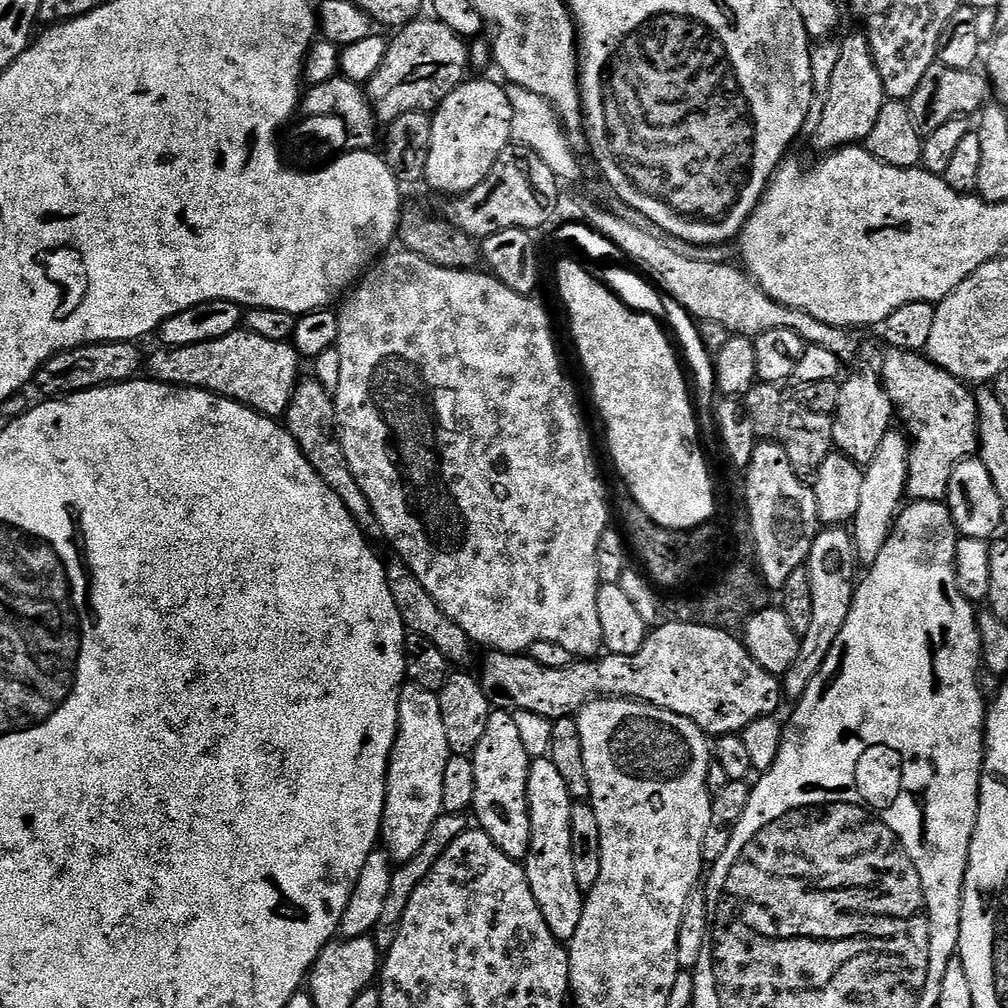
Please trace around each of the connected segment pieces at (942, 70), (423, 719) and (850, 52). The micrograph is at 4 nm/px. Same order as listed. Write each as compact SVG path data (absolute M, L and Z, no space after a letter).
M937 62L930 66L930 70L926 70L926 74L922 74L922 82L918 82L918 90L914 90L907 106L910 118L914 118L914 130L918 130L923 138L946 122L975 117L989 100L990 85L983 71L972 68L954 70L954 66Z
M405 683L400 689L398 718L400 729L396 732L392 756L388 760L388 785L380 839L393 861L402 865L422 850L422 842L430 838L430 826L434 826L444 812L442 778L452 751L450 742L446 742L446 726L442 722L442 706L437 693L422 690L422 686L417 684Z
M856 30L856 32L852 32L849 34L848 37L845 38L844 41L839 41L838 44L838 63L834 66L834 75L830 78L830 90L826 90L826 94L822 97L822 103L824 104L821 106L819 105L818 108L818 116L820 112L820 121L816 124L816 133L812 136L812 144L814 147L820 151L820 154L827 154L829 152L834 152L838 148L850 148L856 145L859 145L867 136L870 134L870 130L874 130L874 121L878 118L878 113L882 111L882 106L885 102L885 95L884 95L884 87L882 86L882 78L878 75L878 68L874 66L874 58L872 57L872 51L870 50L870 46L868 45L868 40L864 37L863 31Z

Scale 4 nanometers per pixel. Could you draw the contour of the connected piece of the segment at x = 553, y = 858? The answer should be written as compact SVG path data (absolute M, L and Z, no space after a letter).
M536 758L528 766L528 813L530 814L530 850L524 864L524 872L530 882L530 890L534 890L534 902L538 902L538 910L542 910L542 918L546 918L546 926L554 934L554 938L567 942L574 938L574 930L578 930L578 922L582 922L585 893L581 892L578 881L574 878L574 854L570 854L570 810L574 801L570 790L566 790L566 782L562 774L558 774L558 766L550 758Z

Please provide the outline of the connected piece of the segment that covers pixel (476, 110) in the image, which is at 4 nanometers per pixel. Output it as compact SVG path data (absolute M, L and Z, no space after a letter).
M465 79L463 84L451 92L440 103L432 116L432 129L430 130L430 159L426 161L426 174L424 180L436 192L441 192L441 197L457 198L474 190L483 180L486 180L491 167L506 150L506 146L513 143L512 138L512 111L510 98L507 91L499 88L492 80Z

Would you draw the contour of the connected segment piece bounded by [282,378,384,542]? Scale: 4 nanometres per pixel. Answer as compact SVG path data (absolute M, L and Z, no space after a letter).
M304 378L296 385L292 391L292 397L288 403L288 410L282 417L283 423L288 429L288 433L298 442L304 457L314 466L314 470L342 498L342 506L350 510L350 514L356 520L357 526L368 537L369 541L376 542L383 537L384 531L370 506L370 498L362 494L362 486L354 478L350 466L346 462L346 454L342 450L340 433L336 427L336 401L333 393L327 392L326 389L314 378Z

